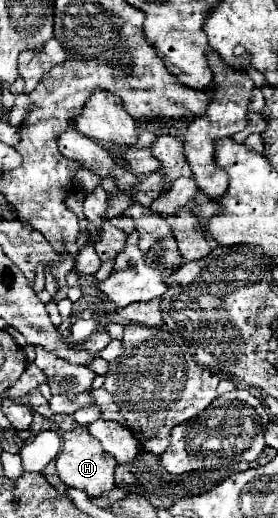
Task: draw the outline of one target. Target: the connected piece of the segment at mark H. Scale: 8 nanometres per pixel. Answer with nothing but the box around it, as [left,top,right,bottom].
[56,414,116,497]

